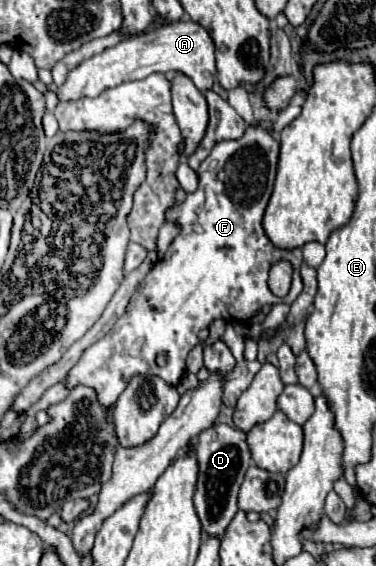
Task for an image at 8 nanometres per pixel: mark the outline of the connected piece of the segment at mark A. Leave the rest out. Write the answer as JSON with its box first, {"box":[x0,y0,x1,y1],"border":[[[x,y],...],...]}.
{"box":[58,20,216,100],"border":[[[178,20],[178,22],[166,22],[152,30],[146,30],[144,34],[130,36],[122,42],[118,42],[112,48],[106,48],[102,54],[96,54],[94,58],[82,62],[76,70],[70,72],[70,78],[60,86],[58,98],[60,100],[74,100],[80,96],[98,96],[102,90],[110,86],[118,86],[128,80],[146,78],[154,72],[160,74],[172,74],[182,72],[190,76],[200,92],[206,92],[212,88],[216,78],[216,56],[214,56],[214,40],[210,32],[192,20]]]}

